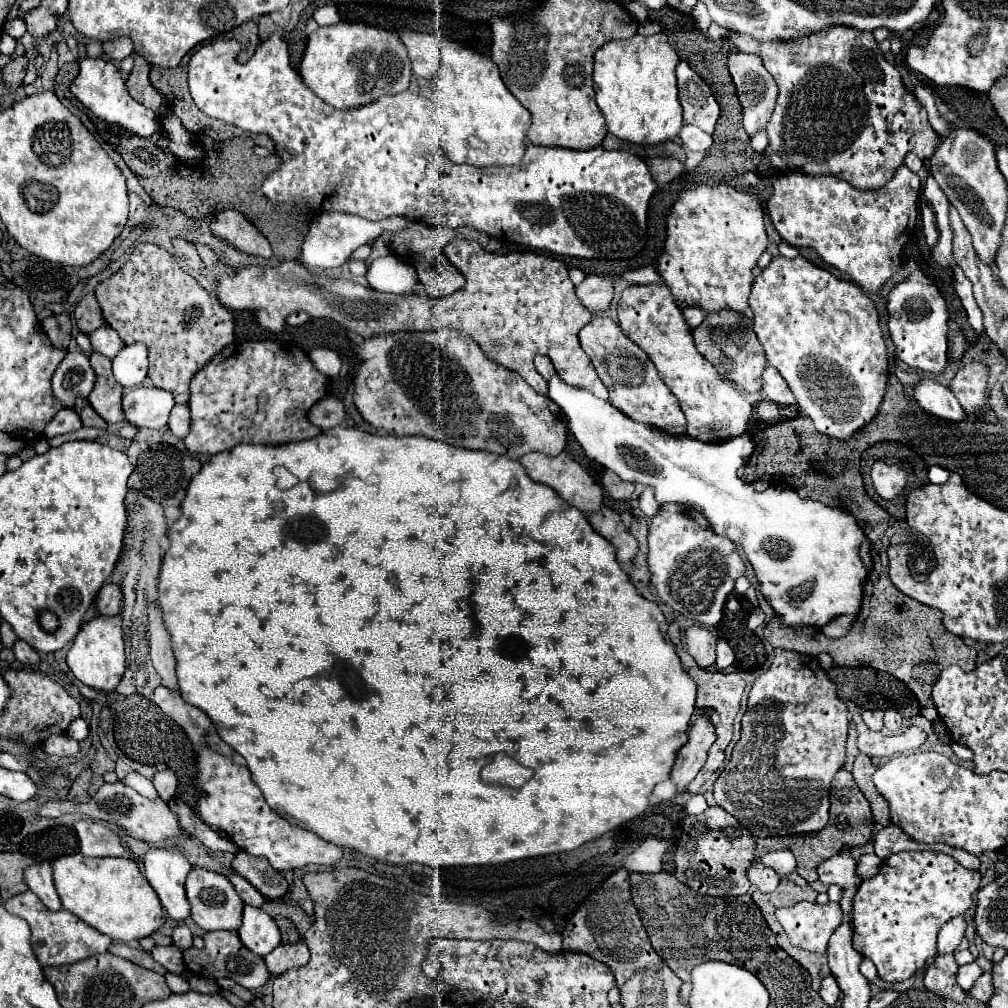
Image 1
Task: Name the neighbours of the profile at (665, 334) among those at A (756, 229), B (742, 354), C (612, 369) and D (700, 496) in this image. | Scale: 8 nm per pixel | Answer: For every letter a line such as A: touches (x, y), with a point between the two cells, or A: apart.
A: touches (671, 293)
B: touches (713, 366)
C: touches (656, 370)
D: touches (714, 442)

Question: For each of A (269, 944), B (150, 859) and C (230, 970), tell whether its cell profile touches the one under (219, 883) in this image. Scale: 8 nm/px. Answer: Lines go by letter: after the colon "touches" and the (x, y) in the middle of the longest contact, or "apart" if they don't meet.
A: touches (241, 917)
B: touches (185, 893)
C: touches (221, 929)

